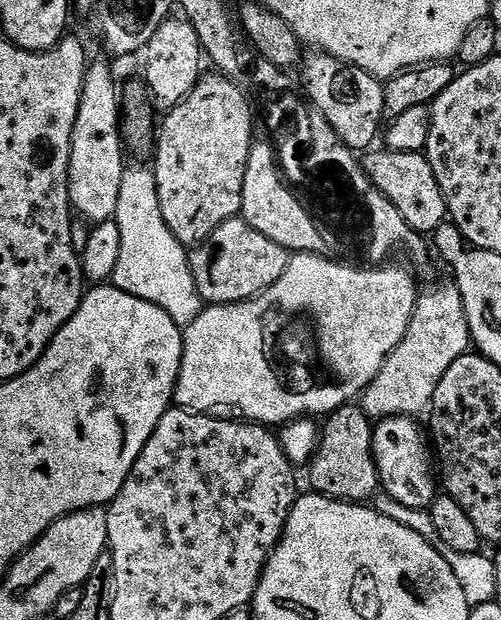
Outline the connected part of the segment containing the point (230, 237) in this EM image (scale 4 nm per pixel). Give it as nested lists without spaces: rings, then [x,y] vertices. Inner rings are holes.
[[[240,217],[228,219],[204,243],[192,248],[191,262],[195,285],[206,304],[242,303],[263,293],[287,269],[291,253],[283,245],[263,237],[251,225]]]

